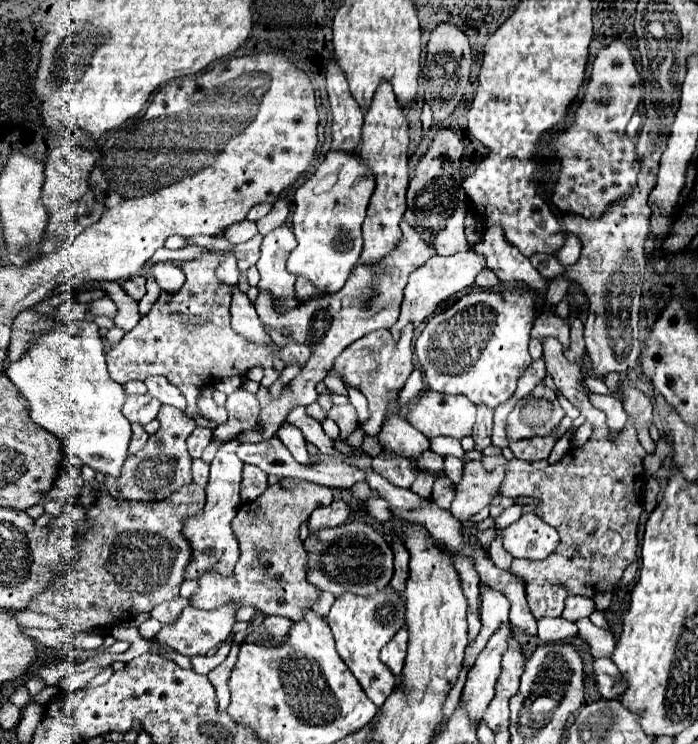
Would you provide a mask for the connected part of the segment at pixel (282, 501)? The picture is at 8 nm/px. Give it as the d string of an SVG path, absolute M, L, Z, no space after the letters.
M281 480L253 502L245 502L231 522L241 550L237 576L223 578L207 574L199 578L199 588L191 596L193 606L203 610L215 610L225 604L234 604L238 609L253 606L263 614L301 620L303 610L311 608L319 598L319 590L305 580L307 552L299 540L299 526L313 510L331 502L331 490L325 486L281 486Z

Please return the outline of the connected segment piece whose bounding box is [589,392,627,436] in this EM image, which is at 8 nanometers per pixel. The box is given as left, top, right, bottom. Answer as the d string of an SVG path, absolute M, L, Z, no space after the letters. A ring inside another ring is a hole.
M589 394L589 400L593 406L601 408L607 413L607 426L611 430L611 434L616 436L623 428L625 428L625 422L627 422L627 412L623 408L623 404L613 398L613 396L601 396L601 394Z

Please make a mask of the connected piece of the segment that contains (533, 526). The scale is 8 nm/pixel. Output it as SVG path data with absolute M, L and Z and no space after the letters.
M528 513L503 530L505 548L515 558L543 560L557 548L559 534L553 526L545 524L533 513Z

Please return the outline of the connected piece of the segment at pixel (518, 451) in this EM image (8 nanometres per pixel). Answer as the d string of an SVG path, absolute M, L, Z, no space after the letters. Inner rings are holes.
M559 426L553 428L553 432L549 432L549 436L531 436L529 440L511 442L509 448L513 450L515 458L519 458L519 460L539 462L539 460L549 458L553 446L557 444L557 438L559 438Z

